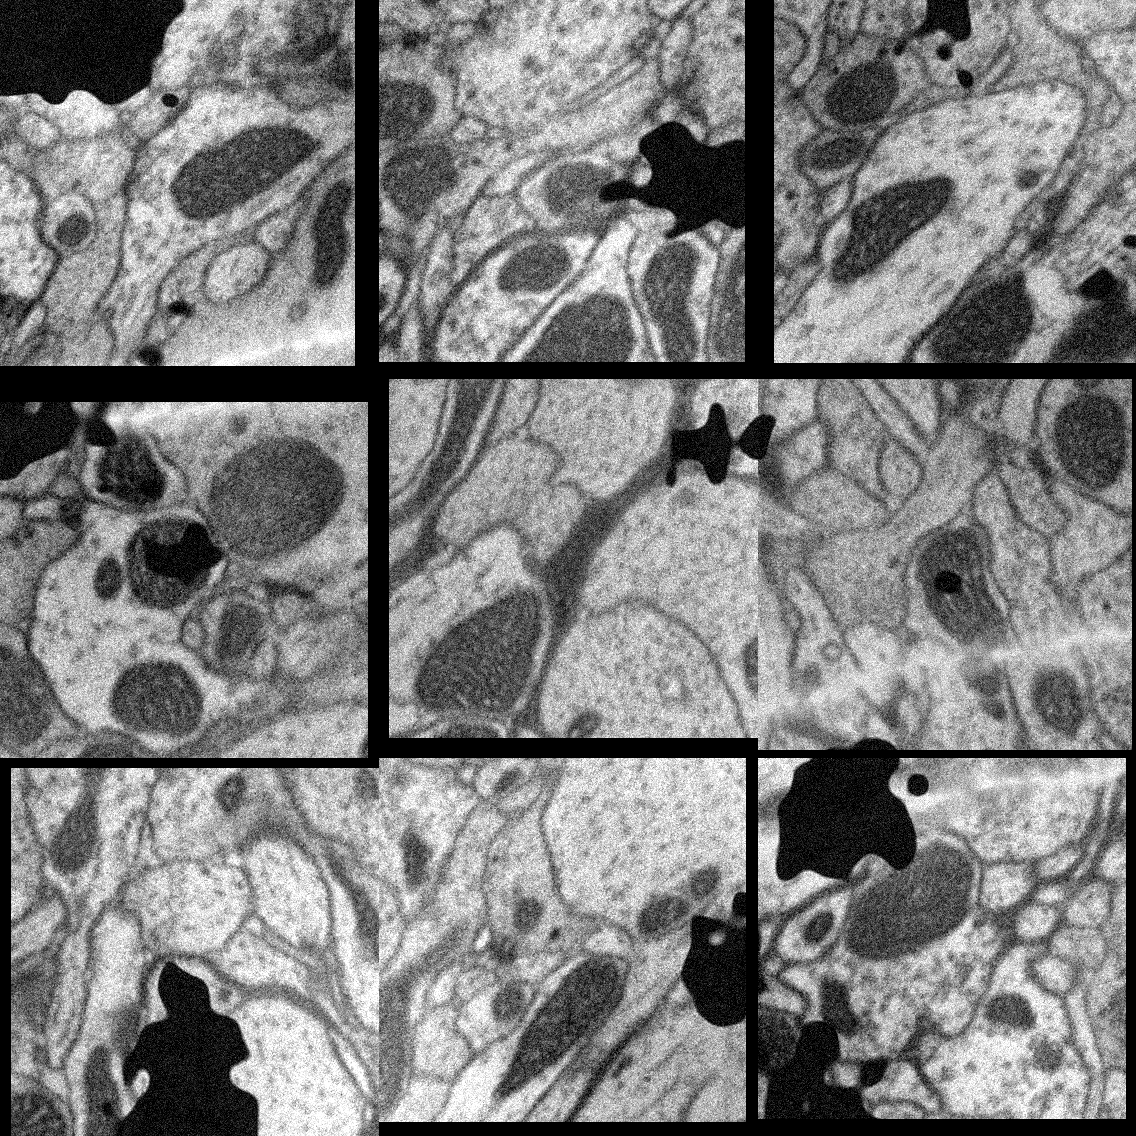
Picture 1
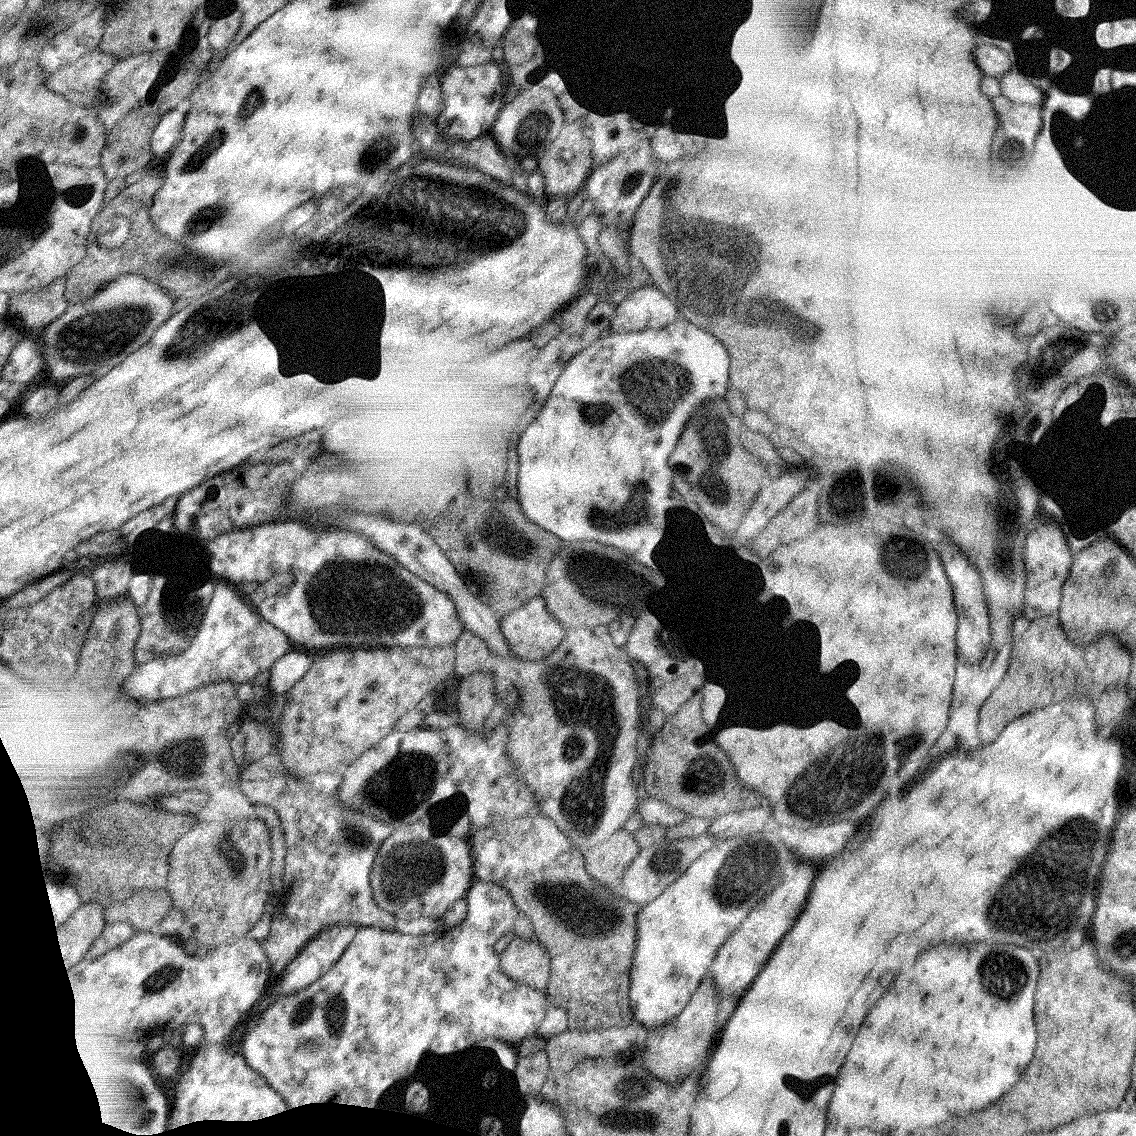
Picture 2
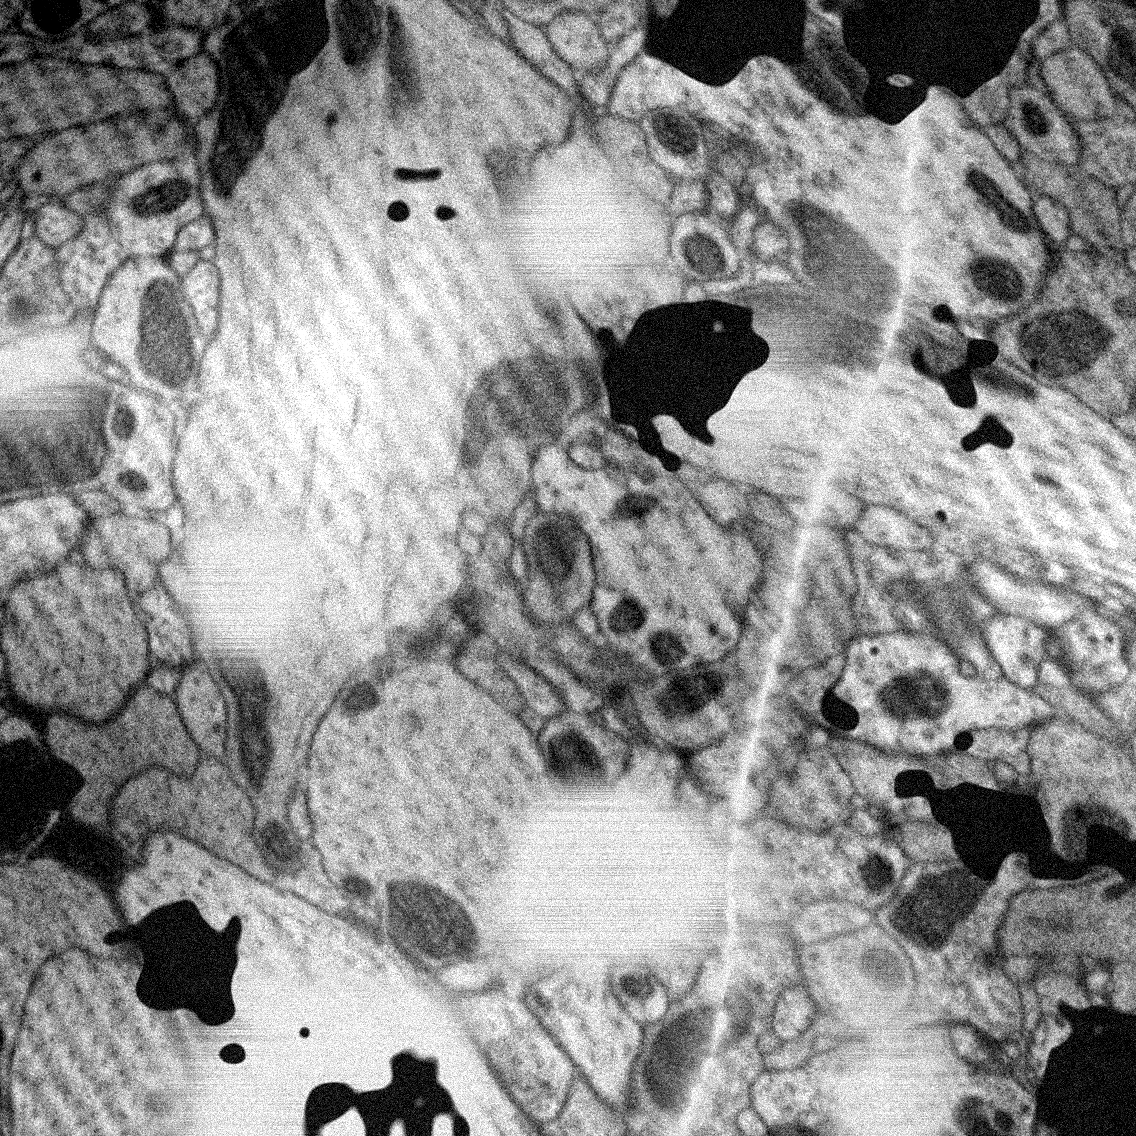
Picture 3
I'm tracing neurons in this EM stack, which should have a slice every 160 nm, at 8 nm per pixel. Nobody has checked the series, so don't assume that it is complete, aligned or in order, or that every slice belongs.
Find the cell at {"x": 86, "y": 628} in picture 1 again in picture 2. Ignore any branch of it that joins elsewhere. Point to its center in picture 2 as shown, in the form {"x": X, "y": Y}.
{"x": 592, "y": 467}

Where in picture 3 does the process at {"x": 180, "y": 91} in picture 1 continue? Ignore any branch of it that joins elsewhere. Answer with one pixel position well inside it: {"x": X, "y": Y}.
{"x": 626, "y": 144}

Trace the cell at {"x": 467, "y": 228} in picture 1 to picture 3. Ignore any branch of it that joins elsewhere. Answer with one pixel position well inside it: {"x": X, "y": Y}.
{"x": 948, "y": 913}

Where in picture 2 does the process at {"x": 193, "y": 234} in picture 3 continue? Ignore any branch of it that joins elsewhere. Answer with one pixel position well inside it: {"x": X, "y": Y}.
{"x": 995, "y": 62}

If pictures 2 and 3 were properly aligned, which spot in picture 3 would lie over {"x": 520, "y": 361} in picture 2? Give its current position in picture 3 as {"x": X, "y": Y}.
{"x": 722, "y": 487}

